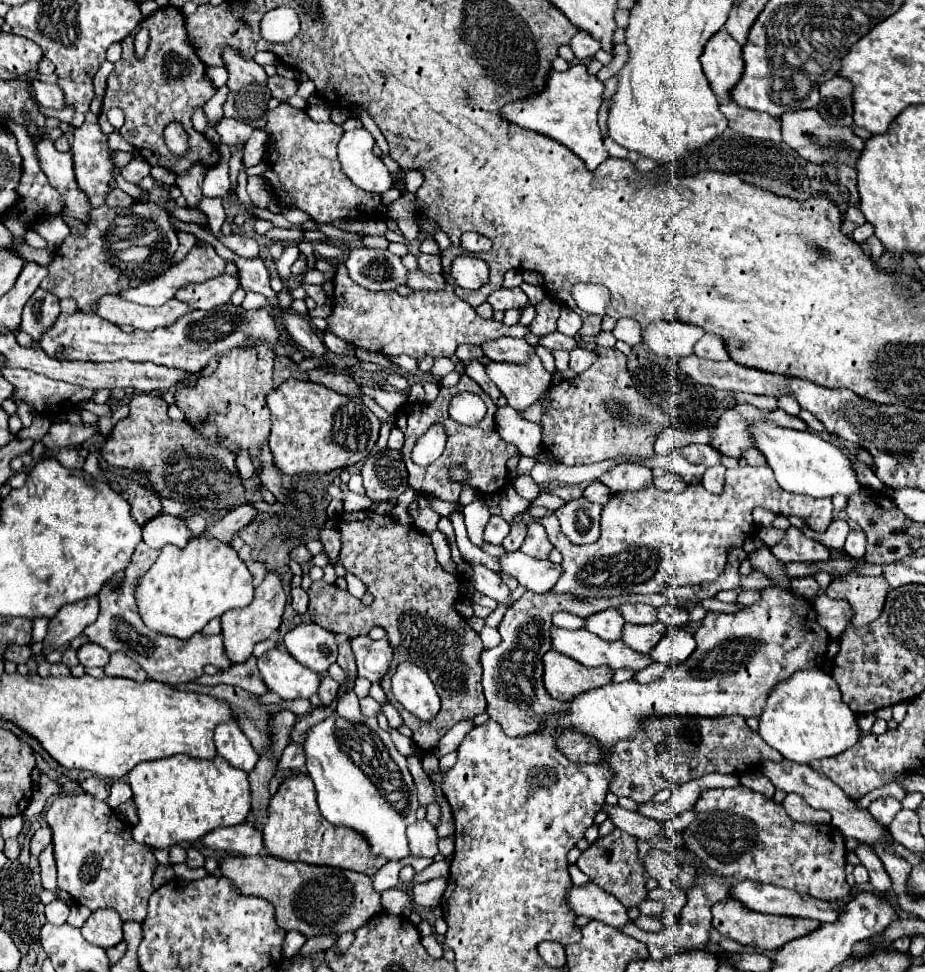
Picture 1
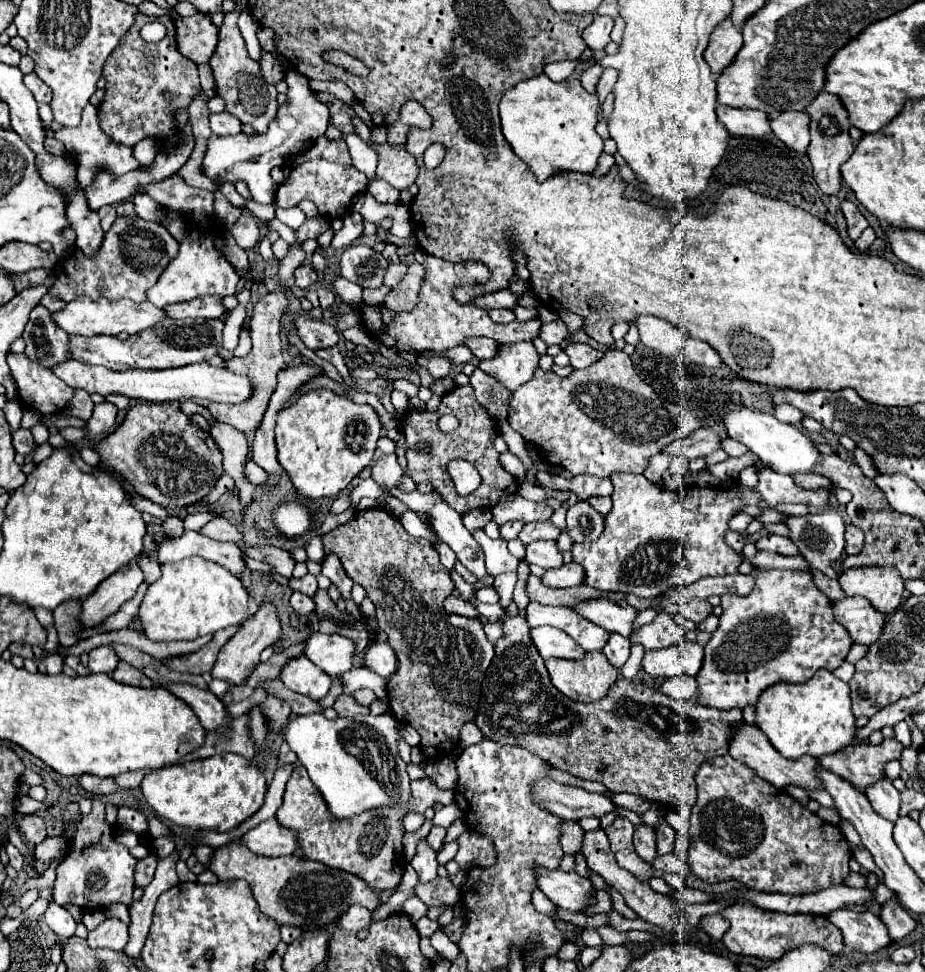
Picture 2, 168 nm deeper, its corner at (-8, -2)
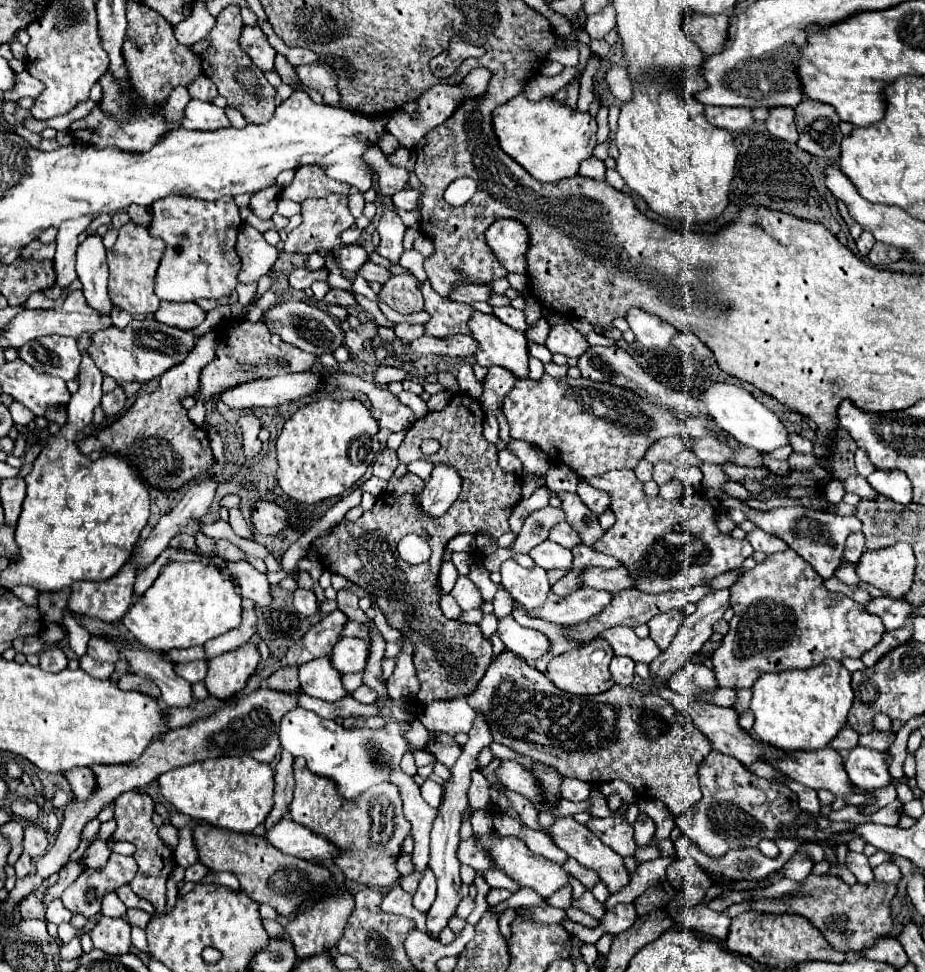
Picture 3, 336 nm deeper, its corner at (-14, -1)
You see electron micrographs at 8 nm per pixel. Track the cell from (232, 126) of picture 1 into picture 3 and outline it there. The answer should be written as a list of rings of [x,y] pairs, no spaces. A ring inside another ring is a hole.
[[[191,99],[183,111],[181,127],[187,130],[217,131],[229,127],[229,119],[225,117],[225,111],[221,107]]]

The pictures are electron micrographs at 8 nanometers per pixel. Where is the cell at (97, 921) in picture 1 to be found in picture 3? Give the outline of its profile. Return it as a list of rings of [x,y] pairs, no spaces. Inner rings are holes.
[[[103,917],[89,933],[93,947],[107,955],[123,955],[131,949],[131,927],[123,919]]]

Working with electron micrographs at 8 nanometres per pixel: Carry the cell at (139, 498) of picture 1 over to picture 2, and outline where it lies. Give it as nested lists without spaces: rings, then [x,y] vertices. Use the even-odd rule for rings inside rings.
[[[169,514],[163,522],[161,522],[161,530],[163,530],[163,534],[165,536],[181,536],[181,532],[183,532],[183,522],[181,522],[181,518],[179,516],[175,516],[175,514]]]

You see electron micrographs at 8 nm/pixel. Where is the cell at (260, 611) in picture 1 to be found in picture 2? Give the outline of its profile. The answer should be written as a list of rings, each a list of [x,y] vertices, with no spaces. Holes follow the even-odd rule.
[[[265,600],[259,606],[259,610],[249,620],[245,620],[239,626],[237,634],[233,638],[229,638],[227,644],[221,648],[219,658],[217,658],[217,662],[215,662],[213,670],[211,670],[213,678],[229,680],[231,684],[243,684],[251,676],[253,668],[259,664],[259,654],[267,646],[273,646],[279,640],[279,636],[281,636],[281,620],[277,616],[277,606],[273,606],[273,602],[267,602]]]

